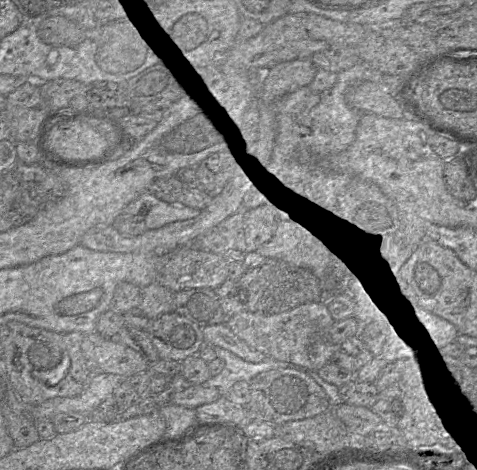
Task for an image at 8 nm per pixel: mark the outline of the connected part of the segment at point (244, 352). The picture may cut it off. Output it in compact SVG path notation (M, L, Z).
M224 323L202 329L204 343L223 348L249 363L264 362L265 358L246 346Z

